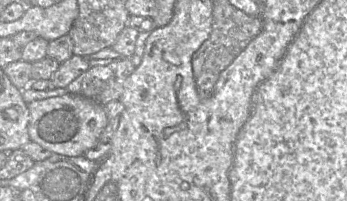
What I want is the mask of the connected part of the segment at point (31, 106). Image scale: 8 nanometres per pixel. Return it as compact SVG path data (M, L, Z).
M73 94L33 101L28 104L30 140L52 153L67 156L84 155L100 142L100 134L109 122L104 106Z

